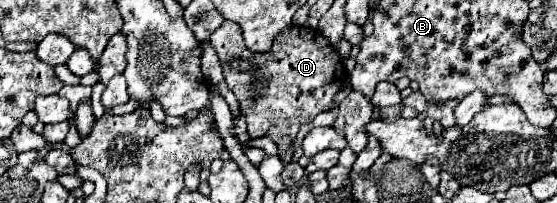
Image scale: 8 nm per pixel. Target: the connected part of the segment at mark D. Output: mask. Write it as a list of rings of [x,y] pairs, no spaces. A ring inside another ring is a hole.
[[[225,20],[209,38],[215,48],[225,82],[237,96],[241,112],[247,118],[247,132],[251,138],[269,136],[279,146],[279,158],[287,164],[291,160],[291,142],[295,140],[299,126],[313,122],[315,116],[327,110],[333,96],[345,84],[345,70],[341,68],[341,56],[317,30],[307,26],[287,26],[277,34],[269,52],[251,52],[241,36],[241,28]]]

